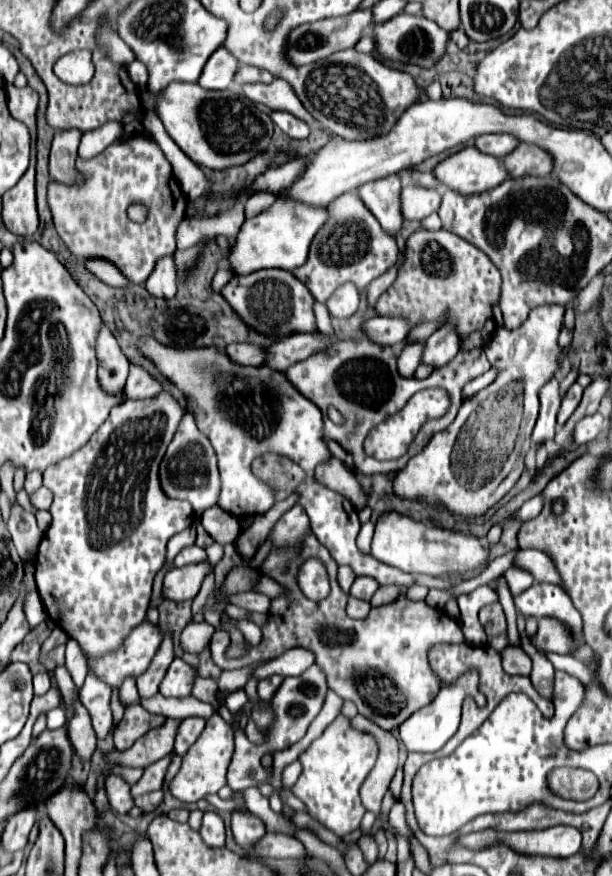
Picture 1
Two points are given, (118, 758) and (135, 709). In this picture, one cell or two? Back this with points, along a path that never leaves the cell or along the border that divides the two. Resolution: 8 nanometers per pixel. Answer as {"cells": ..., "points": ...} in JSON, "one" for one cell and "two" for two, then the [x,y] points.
{"cells":"two","points":[[116,750],[127,750],[138,738],[147,734],[150,730],[163,726],[167,719]]}

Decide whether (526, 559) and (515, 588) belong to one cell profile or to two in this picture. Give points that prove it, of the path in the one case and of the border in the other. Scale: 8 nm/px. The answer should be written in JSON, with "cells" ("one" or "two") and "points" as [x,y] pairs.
{"cells":"two","points":[[512,567],[520,567],[520,570],[528,571],[534,577],[535,582]]}

